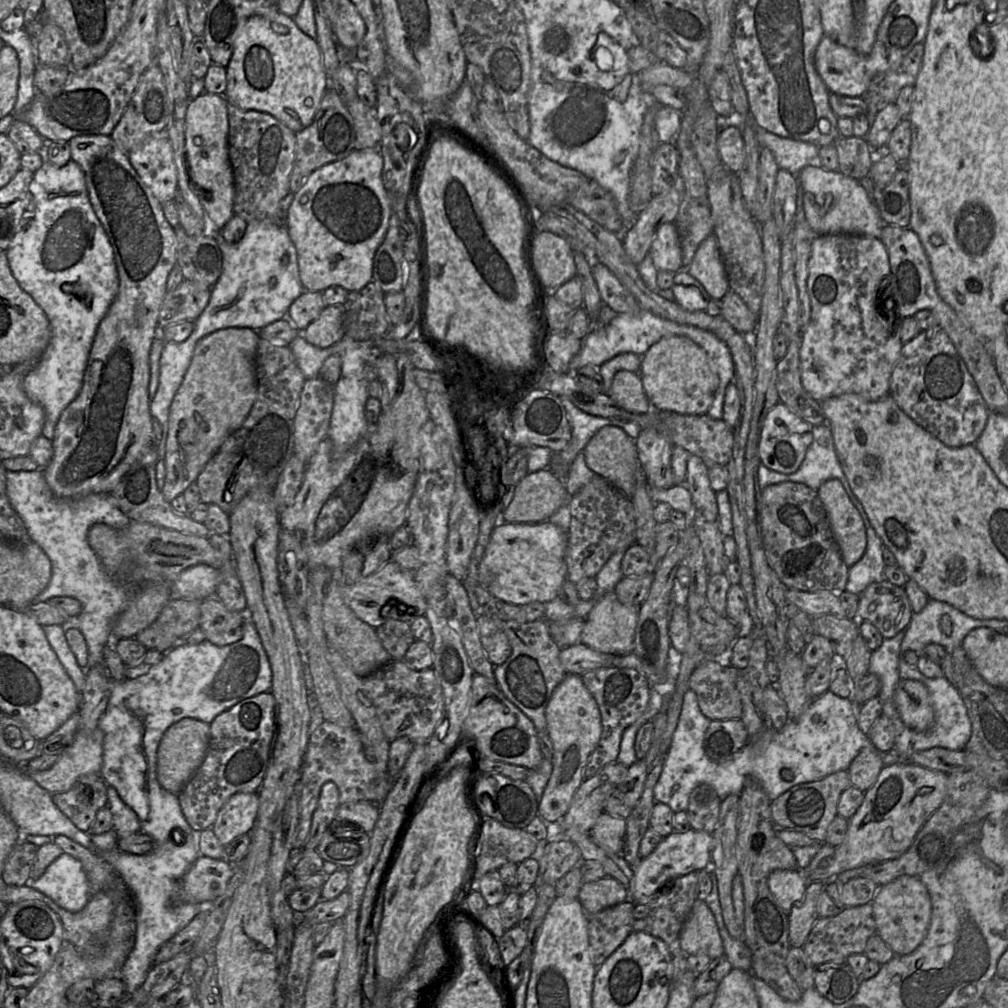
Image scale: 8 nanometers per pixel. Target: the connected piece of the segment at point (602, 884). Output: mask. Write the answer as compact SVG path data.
M604 877L595 882L584 883L578 900L588 916L621 904L628 899L628 890L612 877Z

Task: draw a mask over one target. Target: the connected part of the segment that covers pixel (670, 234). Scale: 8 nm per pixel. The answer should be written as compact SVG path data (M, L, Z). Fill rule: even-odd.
M666 222L659 227L652 241L650 254L658 271L677 273L681 270L682 250L674 222Z

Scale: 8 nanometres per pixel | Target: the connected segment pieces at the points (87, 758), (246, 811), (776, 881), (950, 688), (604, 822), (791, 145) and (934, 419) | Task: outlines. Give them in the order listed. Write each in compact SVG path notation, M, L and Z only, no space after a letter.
M99 727L93 730L78 729L73 742L61 754L56 763L44 771L25 771L26 775L51 794L71 789L84 775L100 773L103 762L103 732Z
M239 792L232 795L219 810L211 827L219 842L226 847L235 838L250 833L255 824L258 808L257 792Z
M775 870L768 877L768 887L778 905L787 914L805 896L807 882L797 870Z
M903 653L899 659L899 674L901 679L911 679L922 682L928 689L930 701L934 710L934 723L932 727L924 732L917 732L908 728L902 721L899 713L900 730L902 736L912 743L912 754L914 752L928 750L934 747L941 747L953 751L964 750L971 737L971 721L967 708L958 690L943 676L940 678L928 678L917 668L917 665L910 665L904 660Z
M603 812L590 830L593 841L612 854L622 854L626 819Z
M756 124L754 130L759 147L771 150L779 168L797 175L806 166L819 166L819 146L810 142L778 136Z
M941 328L921 331L903 345L891 376L889 394L915 423L951 448L974 444L990 414L963 359Z

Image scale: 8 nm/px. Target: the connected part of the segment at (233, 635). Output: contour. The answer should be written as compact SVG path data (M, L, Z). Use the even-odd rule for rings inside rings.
M216 597L200 602L199 628L207 641L216 646L226 646L239 641L243 636L243 624L247 613L227 610Z

